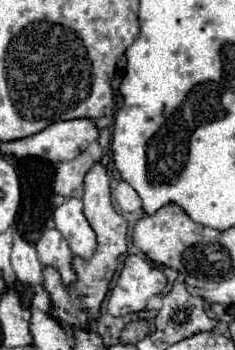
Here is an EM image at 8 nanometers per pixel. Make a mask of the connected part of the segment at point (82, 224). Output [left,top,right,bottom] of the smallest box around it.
[54,198,96,260]

